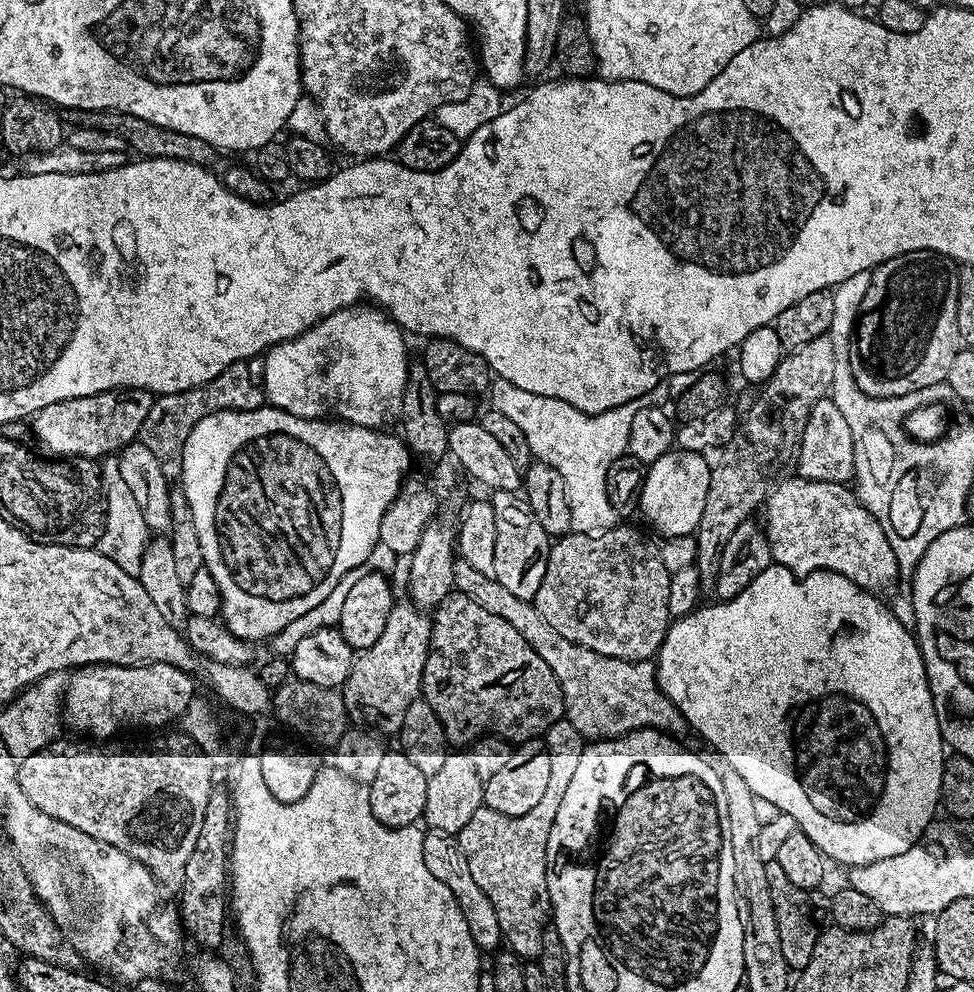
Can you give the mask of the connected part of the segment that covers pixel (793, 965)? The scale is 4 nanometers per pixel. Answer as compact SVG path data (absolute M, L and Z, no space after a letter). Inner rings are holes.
M775 859L766 863L766 882L770 886L770 898L774 902L774 922L778 922L778 939L782 942L782 958L786 958L789 969L805 968L810 962L810 954L814 954L814 946L829 919L829 897L823 896L823 891L814 888L794 886L794 882L786 878L782 866L778 866Z

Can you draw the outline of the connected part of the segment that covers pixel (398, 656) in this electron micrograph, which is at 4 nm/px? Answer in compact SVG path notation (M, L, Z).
M411 602L393 603L390 618L386 618L386 630L382 630L382 635L379 636L378 642L374 642L374 646L363 649L353 659L350 674L342 686L349 721L359 722L365 729L375 730L380 734L399 733L402 718L406 718L406 706L410 706L410 702L414 702L421 695L424 667L428 657L428 643L431 637L431 619L421 609Z

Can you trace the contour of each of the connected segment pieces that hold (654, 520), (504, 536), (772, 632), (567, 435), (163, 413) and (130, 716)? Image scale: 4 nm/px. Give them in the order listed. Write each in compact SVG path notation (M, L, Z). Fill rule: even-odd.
M673 450L647 465L638 512L661 532L662 537L691 536L698 522L702 522L702 510L706 506L706 493L710 491L712 473L708 458L702 452Z
M492 492L490 499L494 506L494 522L498 525L494 542L494 578L506 586L514 598L535 601L538 586L542 586L542 577L546 574L550 538L523 495Z
M774 562L769 568L762 570L762 574L758 574L758 578L754 578L754 582L750 582L750 586L746 586L746 590L742 590L742 594L738 594L733 600L720 600L715 602L716 604L710 605L709 608L700 606L688 616L673 619L669 623L668 632L664 636L660 651L654 660L656 680L660 683L660 689L668 695L670 702L674 702L674 706L680 709L680 713L684 716L685 725L689 729L693 728L694 731L700 732L701 738L710 747L716 748L715 755L721 760L730 762L730 766L734 766L734 770L738 770L738 774L746 781L746 786L750 786L750 790L755 796L774 802L774 806L778 806L780 813L790 815L795 827L804 832L806 838L810 838L810 842L814 842L814 846L818 846L818 850L823 852L829 861L837 860L838 863L844 864L843 866L854 868L870 862L878 862L882 858L894 858L894 854L902 854L906 850L910 850L910 846L914 846L916 839L924 833L926 826L931 824L937 815L938 805L940 804L942 770L946 759L946 745L940 736L934 702L928 695L928 675L924 669L924 659L920 653L920 645L916 643L916 637L910 629L902 626L902 622L898 622L898 618L894 618L891 607L885 601L883 604L880 600L883 599L879 595L868 592L865 588L859 588L857 584L850 582L850 578L846 578L837 572L812 572L803 578L797 578L789 568L784 568L781 564Z
M499 378L493 379L490 385L491 396L491 407L506 414L506 418L510 418L510 422L516 423L522 434L526 434L533 457L539 463L554 466L558 474L562 474L570 502L572 531L595 534L617 527L618 513L614 506L610 506L606 478L613 462L628 451L630 426L634 422L634 414L638 414L642 407L641 401L631 400L614 410L591 416L570 406L570 402L530 394L530 390L522 390L514 386L514 382Z
M247 363L231 364L218 374L210 382L206 382L197 388L191 388L178 394L166 394L156 396L150 406L150 414L146 414L146 422L142 422L138 440L144 443L158 458L161 463L162 473L165 474L169 482L176 482L180 479L182 470L182 450L186 446L186 438L190 438L190 430L215 412L245 412L255 408L265 407L266 397L263 387L252 377L252 372L248 369Z
M94 664L71 673L66 684L66 720L80 732L93 736L93 741L104 742L107 736L119 728L160 728L171 720L179 721L188 703L194 697L189 673L170 664L149 664L147 666L121 666L118 664Z

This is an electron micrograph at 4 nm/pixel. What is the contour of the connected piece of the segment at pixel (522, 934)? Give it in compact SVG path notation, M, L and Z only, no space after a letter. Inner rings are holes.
M567 718L554 722L554 726L550 726L550 730L544 733L542 739L550 754L550 779L546 782L546 795L542 797L542 802L538 802L538 806L534 806L530 814L521 816L507 816L489 808L479 808L474 810L474 818L470 818L470 822L466 822L466 826L462 826L458 833L458 843L464 852L466 866L470 866L470 874L474 877L474 882L478 882L482 894L490 898L494 914L498 914L498 926L503 943L528 962L539 957L542 950L542 934L550 927L552 916L550 890L546 882L546 846L550 838L550 826L554 826L554 814L558 814L558 806L562 806L562 794L566 794L566 786L570 786L570 778L574 778L578 762L582 759L586 747L584 735L574 730Z

